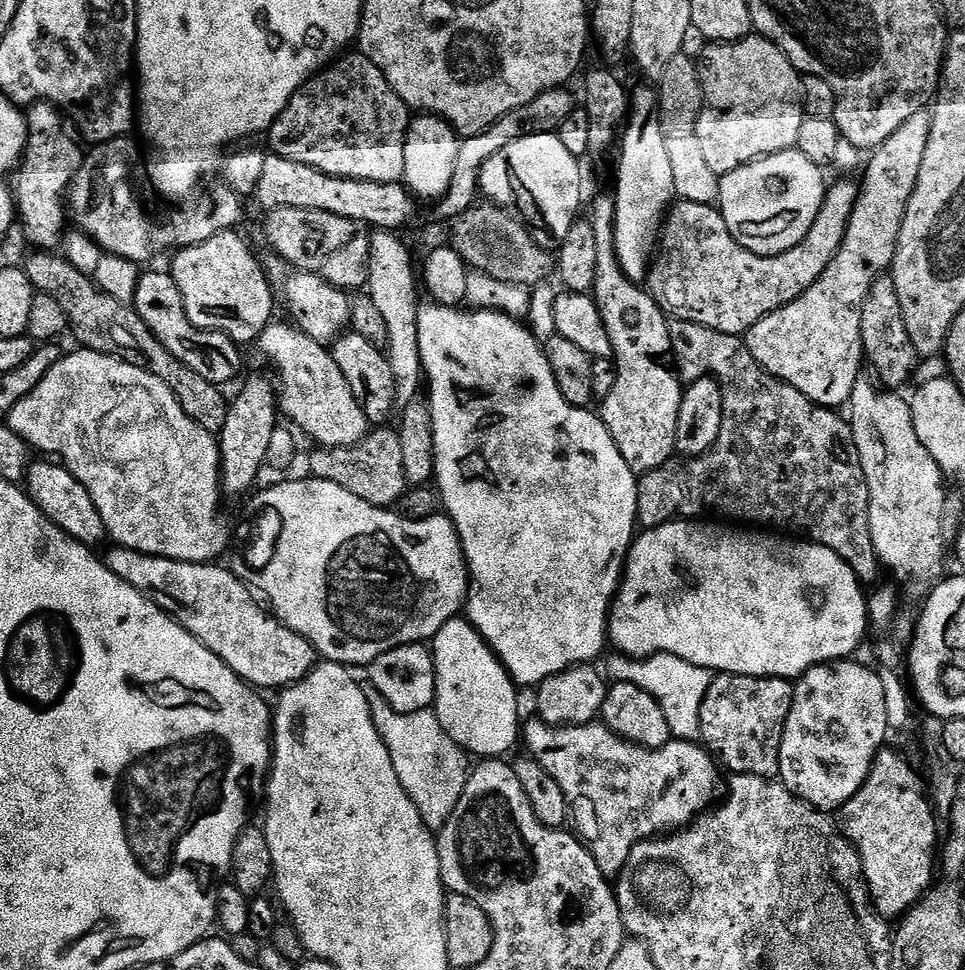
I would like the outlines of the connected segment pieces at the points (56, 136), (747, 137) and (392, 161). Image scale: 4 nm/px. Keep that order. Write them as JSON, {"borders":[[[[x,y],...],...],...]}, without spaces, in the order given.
{"borders":[[[[47,102],[31,105],[26,112],[28,141],[18,165],[17,180],[14,180],[14,195],[19,223],[24,223],[24,236],[36,250],[59,249],[60,239],[64,236],[66,193],[84,165],[85,149],[80,149],[68,133],[63,115],[65,113],[57,105]]],[[[753,34],[732,44],[709,43],[702,55],[704,109],[698,118],[694,135],[702,142],[702,151],[710,170],[718,177],[730,174],[764,156],[795,149],[798,130],[806,118],[804,82],[801,73],[788,60],[788,55],[765,36]]],[[[344,54],[316,73],[290,98],[266,139],[273,153],[302,162],[327,176],[399,184],[404,178],[404,143],[410,123],[408,105],[394,94],[390,82],[363,54]]]]}

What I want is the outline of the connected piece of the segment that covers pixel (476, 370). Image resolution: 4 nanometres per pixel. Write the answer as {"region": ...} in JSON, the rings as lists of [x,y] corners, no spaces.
{"region":[[[435,302],[421,303],[419,305],[420,313],[418,314],[418,350],[420,351],[420,366],[423,375],[426,377],[426,392],[428,388],[428,396],[426,403],[429,411],[432,413],[433,426],[433,454],[435,456],[435,475],[434,484],[438,489],[438,495],[442,501],[443,511],[446,513],[456,533],[460,536],[460,544],[464,548],[464,556],[468,560],[468,571],[470,573],[470,583],[468,585],[468,599],[466,601],[466,616],[471,624],[478,630],[479,634],[488,642],[489,646],[496,652],[497,656],[504,662],[507,670],[515,680],[530,688],[537,687],[548,677],[554,674],[565,672],[567,668],[578,668],[581,666],[591,665],[592,660],[596,660],[600,655],[603,657],[604,644],[609,643],[608,639],[608,614],[612,610],[612,602],[616,599],[616,593],[620,591],[620,581],[624,574],[624,566],[628,559],[628,550],[632,547],[634,533],[638,528],[636,519],[636,485],[638,483],[637,473],[626,462],[626,458],[622,458],[622,454],[618,450],[618,446],[614,442],[614,438],[610,434],[610,430],[605,426],[604,421],[600,419],[595,411],[587,412],[587,407],[577,406],[566,402],[566,398],[562,394],[562,390],[556,381],[556,375],[552,369],[552,363],[548,360],[548,354],[543,343],[536,341],[536,336],[527,327],[527,323],[521,322],[507,316],[501,312],[482,312],[479,310],[465,310],[463,307],[444,307]]]}

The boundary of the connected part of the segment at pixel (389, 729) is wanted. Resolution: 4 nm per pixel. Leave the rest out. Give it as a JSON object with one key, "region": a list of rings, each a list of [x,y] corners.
{"region":[[[371,682],[363,685],[366,702],[372,705],[372,721],[386,746],[390,750],[390,762],[394,762],[394,774],[414,802],[422,822],[428,828],[439,830],[446,826],[450,814],[458,806],[470,775],[469,753],[442,730],[435,711],[396,712],[382,698],[382,694]]]}

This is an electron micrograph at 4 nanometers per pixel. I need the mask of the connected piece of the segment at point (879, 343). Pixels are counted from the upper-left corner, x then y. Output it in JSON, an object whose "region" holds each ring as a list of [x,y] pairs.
{"region":[[[885,274],[873,284],[862,310],[862,342],[867,363],[872,363],[875,379],[885,389],[900,390],[904,383],[911,381],[918,365],[914,342],[910,340],[910,330],[906,330],[906,318],[902,318],[902,302],[898,302],[898,286],[894,286],[891,275]]]}

